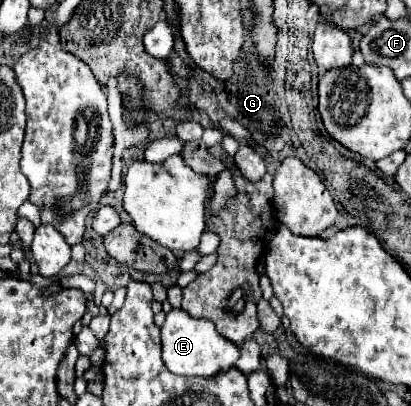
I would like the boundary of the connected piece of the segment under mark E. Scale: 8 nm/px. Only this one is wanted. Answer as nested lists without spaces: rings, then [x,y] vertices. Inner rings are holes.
[[[171,309],[161,325],[161,359],[165,367],[181,377],[211,377],[227,371],[239,359],[239,347],[223,339],[209,319],[195,319],[183,309]]]

